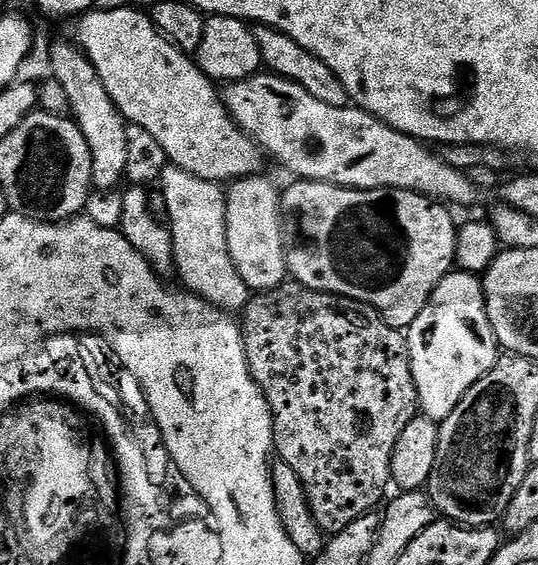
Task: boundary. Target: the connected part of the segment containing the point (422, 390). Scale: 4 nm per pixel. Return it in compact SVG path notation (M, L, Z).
M452 272L439 281L421 316L405 331L411 371L422 413L434 422L447 419L477 380L499 363L501 347L487 315L482 281L474 273Z

